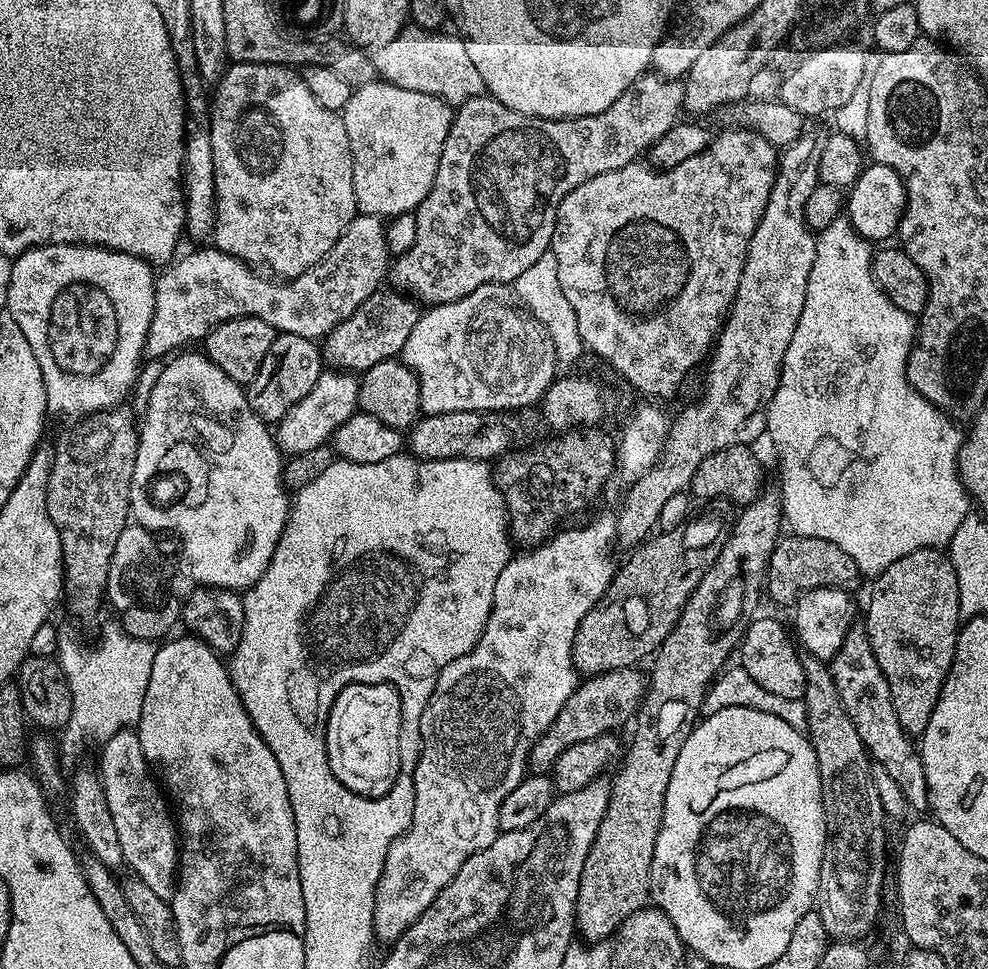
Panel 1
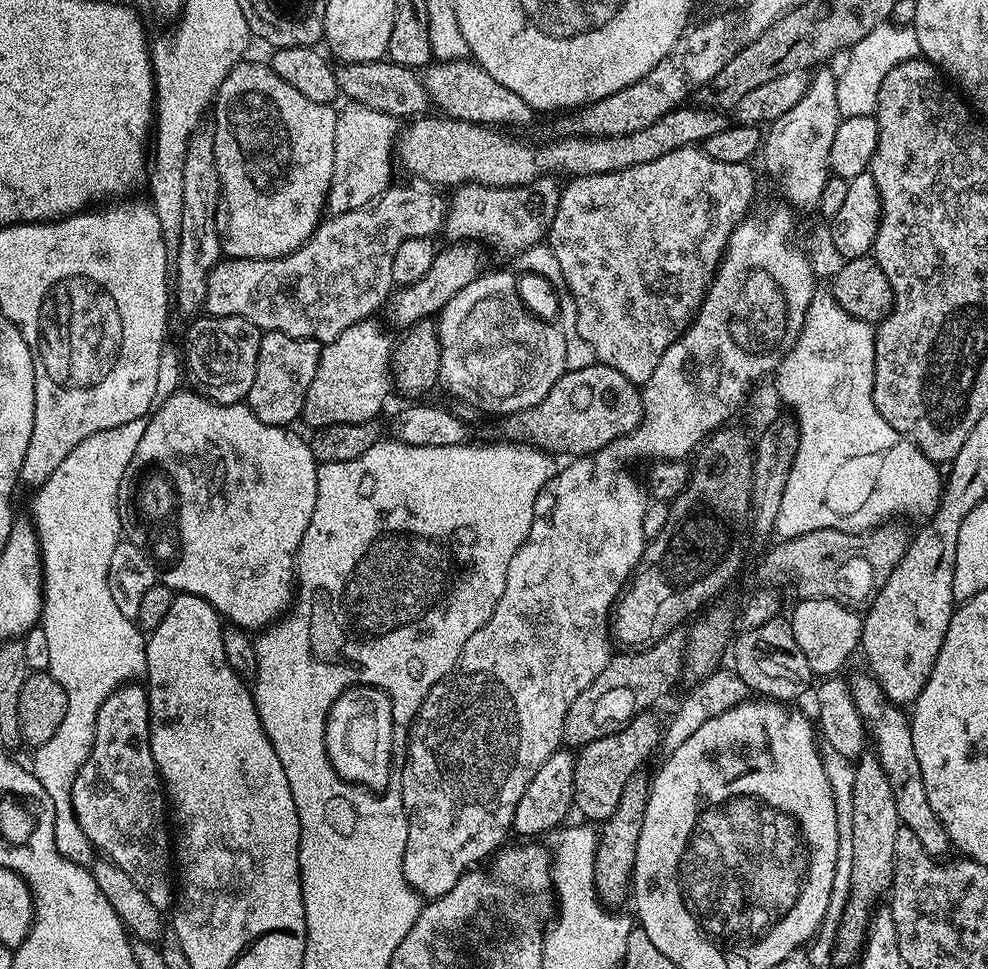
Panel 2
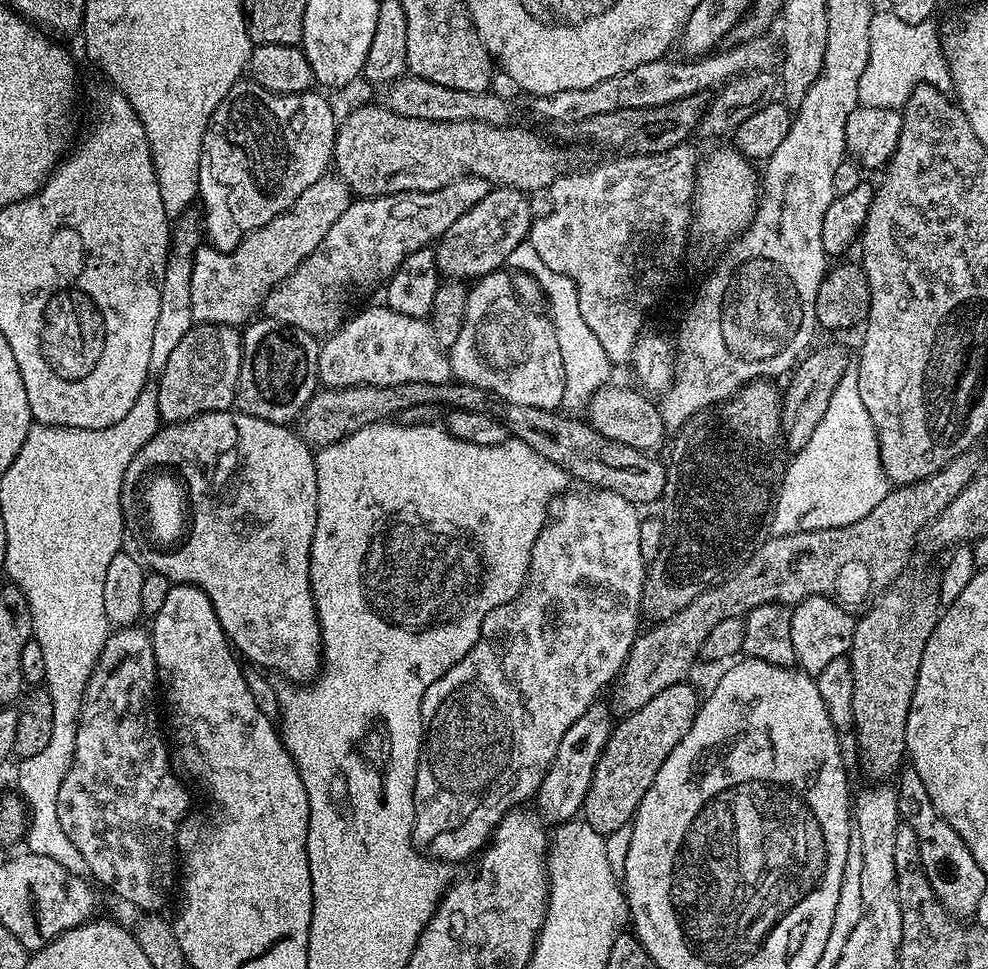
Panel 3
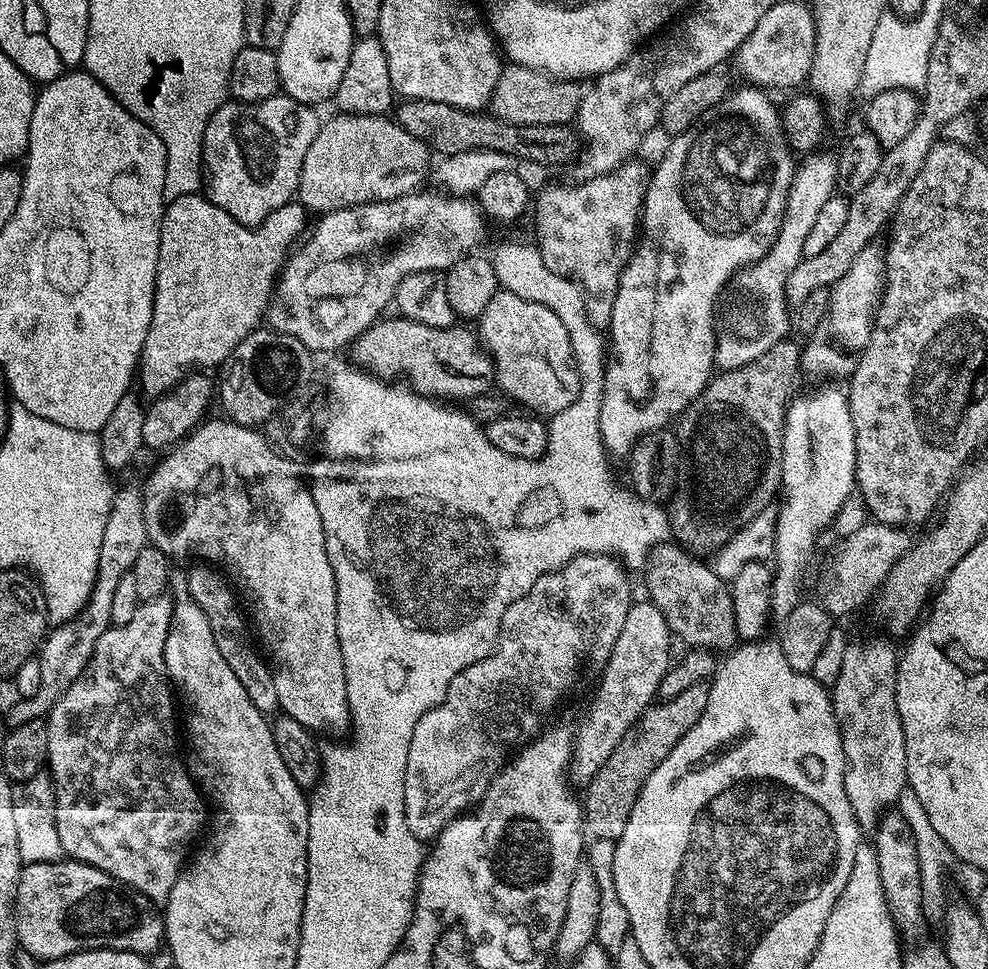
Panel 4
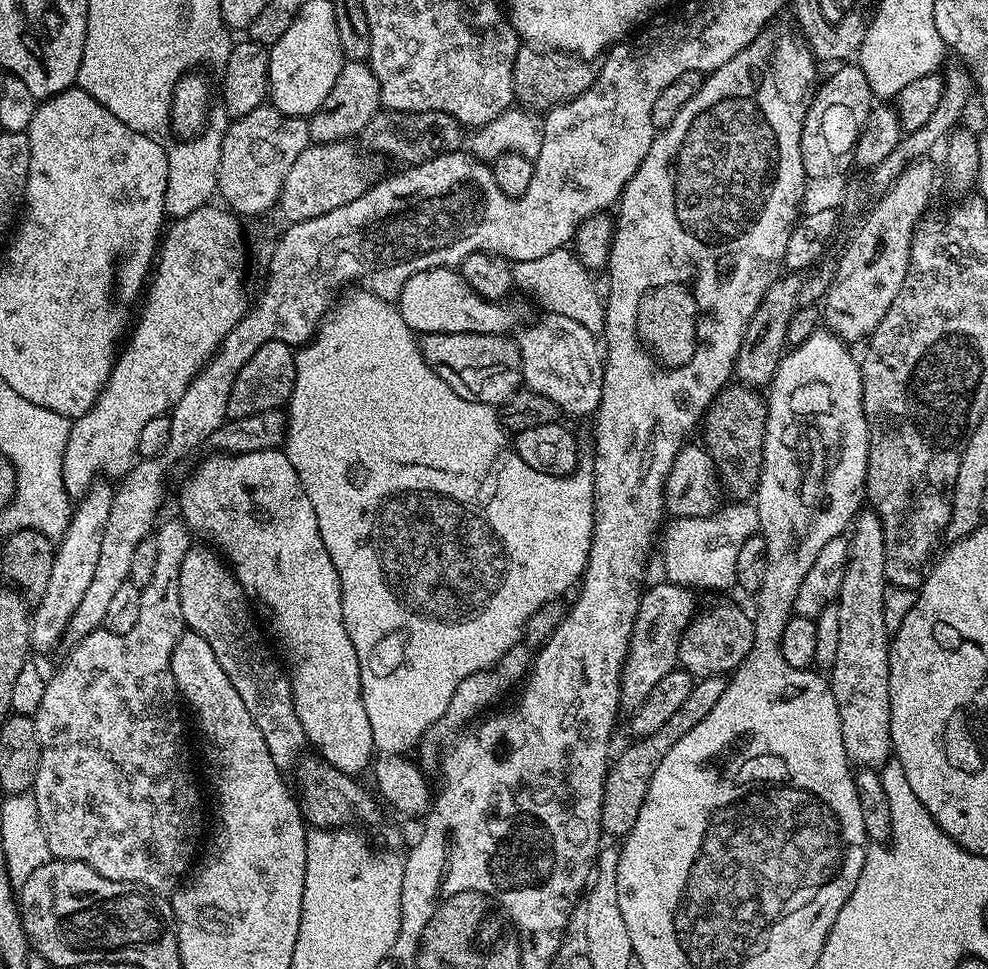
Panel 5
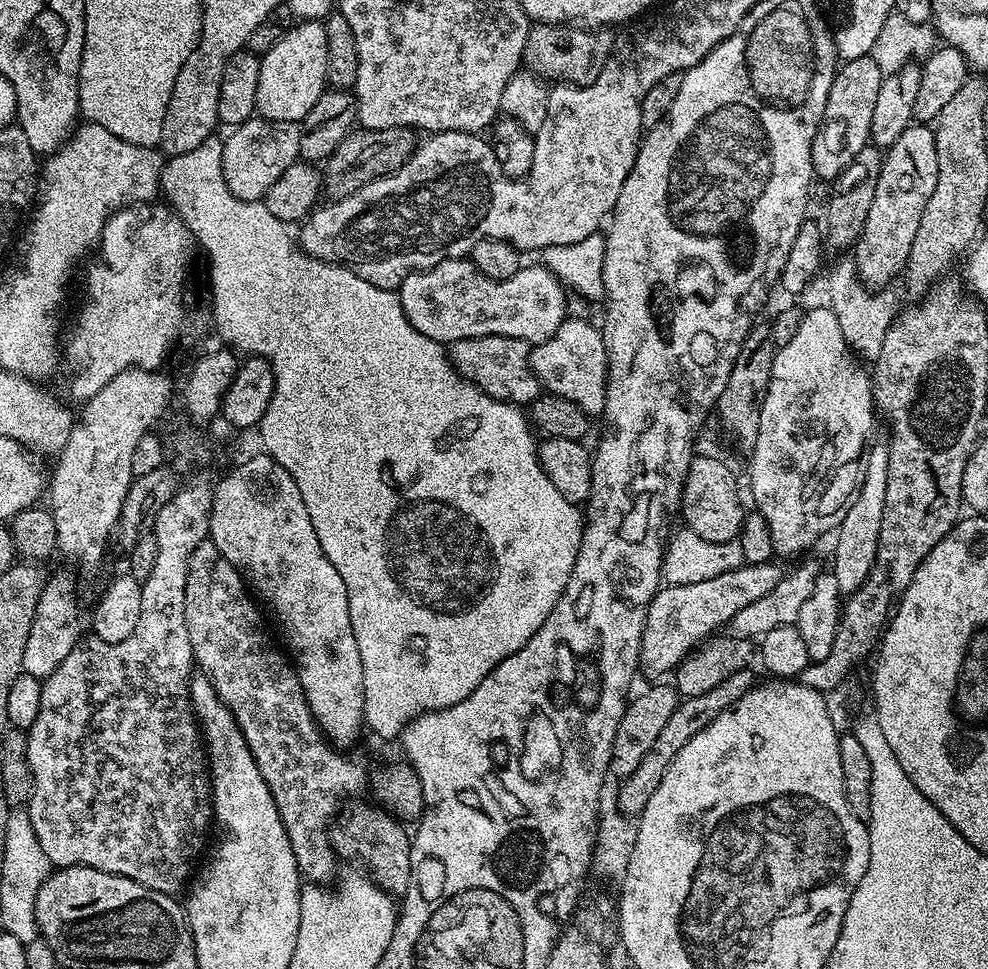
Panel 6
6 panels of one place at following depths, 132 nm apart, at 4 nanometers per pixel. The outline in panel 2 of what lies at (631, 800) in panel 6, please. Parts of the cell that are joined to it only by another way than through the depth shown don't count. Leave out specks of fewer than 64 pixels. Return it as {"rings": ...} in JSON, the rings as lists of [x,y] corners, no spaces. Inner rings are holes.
{"rings":[[[655,711],[639,712],[636,717],[619,732],[598,738],[575,753],[574,798],[575,811],[585,816],[585,821],[603,822],[618,810],[618,800],[622,790],[634,773],[661,747],[662,721],[655,716]]]}

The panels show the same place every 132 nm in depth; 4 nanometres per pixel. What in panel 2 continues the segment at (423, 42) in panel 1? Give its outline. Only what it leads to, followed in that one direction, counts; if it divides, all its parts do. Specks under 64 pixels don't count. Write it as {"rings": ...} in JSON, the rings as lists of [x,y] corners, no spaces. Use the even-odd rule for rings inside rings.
{"rings":[[[471,58],[462,60],[442,60],[433,62],[423,69],[422,79],[428,91],[429,101],[436,104],[443,115],[452,120],[461,120],[471,124],[487,124],[489,126],[505,126],[504,124],[528,124],[534,116],[534,109],[514,90],[502,86],[495,78],[490,78],[486,70]]]}

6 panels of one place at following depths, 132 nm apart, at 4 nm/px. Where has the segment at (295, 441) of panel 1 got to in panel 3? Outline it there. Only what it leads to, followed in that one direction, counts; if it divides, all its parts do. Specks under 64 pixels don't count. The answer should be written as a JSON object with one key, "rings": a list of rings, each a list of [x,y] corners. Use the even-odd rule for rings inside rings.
{"rings":[[[387,306],[364,308],[357,316],[351,316],[320,345],[318,374],[323,387],[398,386],[402,382],[446,384],[453,379],[449,353],[438,342],[427,319],[410,318]]]}

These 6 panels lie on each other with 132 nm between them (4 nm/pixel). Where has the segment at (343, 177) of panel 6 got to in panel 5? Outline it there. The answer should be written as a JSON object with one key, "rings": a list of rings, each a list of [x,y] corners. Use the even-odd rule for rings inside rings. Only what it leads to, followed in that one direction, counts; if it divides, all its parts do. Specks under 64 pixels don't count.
{"rings":[[[381,110],[370,118],[364,127],[362,140],[367,147],[383,157],[394,156],[401,160],[401,165],[415,166],[433,160],[447,152],[459,152],[465,147],[465,125],[459,124],[456,119],[445,112],[393,112]]]}

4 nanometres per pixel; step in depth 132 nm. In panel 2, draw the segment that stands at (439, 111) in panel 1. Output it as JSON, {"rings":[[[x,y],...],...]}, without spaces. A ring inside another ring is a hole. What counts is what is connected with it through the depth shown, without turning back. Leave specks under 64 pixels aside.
{"rings":[[[351,102],[345,105],[337,111],[334,126],[334,174],[326,205],[332,216],[365,208],[393,183],[394,149],[402,131],[397,117],[370,110],[370,106]]]}

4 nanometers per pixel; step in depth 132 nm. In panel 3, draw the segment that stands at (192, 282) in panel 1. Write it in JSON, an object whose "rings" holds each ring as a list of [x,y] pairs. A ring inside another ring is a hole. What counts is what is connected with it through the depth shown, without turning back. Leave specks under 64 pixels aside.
{"rings":[[[464,176],[453,184],[429,192],[399,192],[393,196],[353,199],[346,214],[342,214],[342,218],[338,218],[338,222],[330,226],[326,238],[318,242],[314,254],[310,254],[285,280],[278,282],[278,286],[270,290],[262,305],[263,315],[270,320],[292,324],[298,330],[306,330],[317,338],[327,337],[345,319],[346,312],[340,309],[340,299],[347,294],[348,288],[383,285],[407,256],[414,254],[414,250],[419,248],[435,245],[446,234],[446,230],[450,230],[450,226],[454,226],[454,222],[458,222],[458,218],[462,218],[466,210],[470,210],[470,206],[486,198],[489,190],[490,185],[486,178]]]}

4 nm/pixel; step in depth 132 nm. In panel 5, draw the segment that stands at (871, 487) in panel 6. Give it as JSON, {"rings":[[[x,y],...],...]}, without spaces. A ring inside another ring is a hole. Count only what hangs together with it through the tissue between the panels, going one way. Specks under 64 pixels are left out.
{"rings":[[[864,510],[857,515],[850,532],[850,559],[840,583],[840,599],[835,605],[838,610],[838,658],[834,658],[834,666],[830,670],[834,702],[838,706],[838,718],[842,722],[842,746],[846,746],[849,761],[864,770],[883,769],[893,755],[888,681],[890,628],[888,632],[888,620],[884,617],[884,588],[886,589],[882,522],[875,512]]]}

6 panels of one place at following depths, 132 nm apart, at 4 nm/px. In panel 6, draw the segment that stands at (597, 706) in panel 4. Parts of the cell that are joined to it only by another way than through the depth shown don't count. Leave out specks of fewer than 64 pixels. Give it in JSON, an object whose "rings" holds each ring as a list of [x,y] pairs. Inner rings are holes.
{"rings":[[[776,562],[766,564],[743,564],[732,571],[724,572],[714,578],[702,582],[690,584],[668,584],[662,586],[656,592],[654,598],[648,607],[646,614],[646,626],[642,630],[642,646],[640,647],[640,666],[639,671],[652,678],[664,678],[664,676],[677,669],[697,646],[704,644],[713,634],[719,633],[723,626],[731,625],[734,614],[749,606],[748,600],[754,602],[770,594],[774,586],[778,586],[782,575],[782,569],[776,565]]]}

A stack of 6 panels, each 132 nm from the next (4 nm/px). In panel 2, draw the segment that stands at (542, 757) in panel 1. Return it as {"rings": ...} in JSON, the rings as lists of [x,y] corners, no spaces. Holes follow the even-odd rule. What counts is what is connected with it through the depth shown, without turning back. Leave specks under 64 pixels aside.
{"rings":[[[676,627],[660,641],[648,647],[625,651],[625,656],[613,655],[612,659],[608,661],[606,670],[602,670],[602,674],[598,674],[598,678],[594,678],[594,682],[590,682],[590,686],[586,686],[586,690],[582,690],[582,694],[578,694],[578,698],[574,698],[574,702],[570,702],[570,710],[566,714],[566,722],[564,723],[563,743],[572,750],[582,749],[598,738],[619,732],[639,712],[649,711],[655,700],[662,699],[676,683],[681,683],[684,670],[684,651],[687,645],[687,631],[683,627]]]}

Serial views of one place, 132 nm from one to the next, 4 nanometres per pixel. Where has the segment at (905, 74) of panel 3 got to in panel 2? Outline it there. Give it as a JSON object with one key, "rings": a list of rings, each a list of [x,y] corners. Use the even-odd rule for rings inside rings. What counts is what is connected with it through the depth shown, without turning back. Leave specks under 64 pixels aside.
{"rings":[[[895,22],[880,24],[874,30],[870,30],[870,34],[862,38],[862,42],[847,49],[847,56],[848,61],[845,62],[844,69],[839,69],[836,77],[838,110],[841,117],[870,116],[876,111],[878,90],[882,90],[882,81],[886,79],[886,74],[894,70],[894,66],[920,56],[918,34],[911,26]]]}

